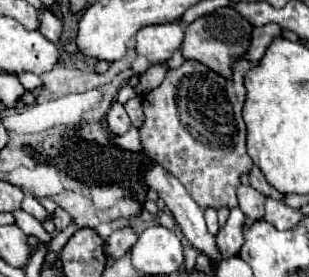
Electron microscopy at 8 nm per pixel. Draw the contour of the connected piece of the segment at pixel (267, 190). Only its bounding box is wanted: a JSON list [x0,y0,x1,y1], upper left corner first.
[249,167,285,199]

